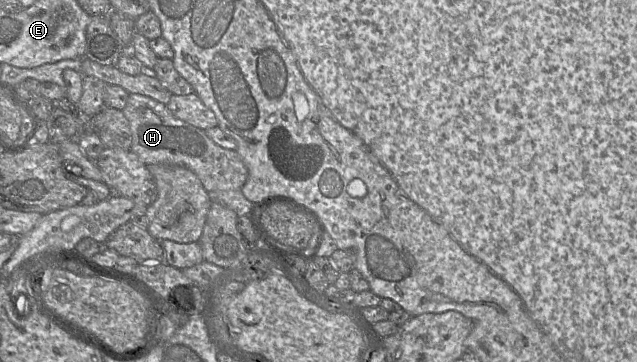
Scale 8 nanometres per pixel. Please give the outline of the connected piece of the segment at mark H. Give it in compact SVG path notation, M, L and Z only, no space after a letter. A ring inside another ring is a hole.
M131 93L122 111L130 125L132 136L130 150L146 165L160 164L186 167L198 176L207 192L238 190L245 184L248 169L236 150L225 149L217 145L206 135L205 130L178 119L165 104L148 96Z

